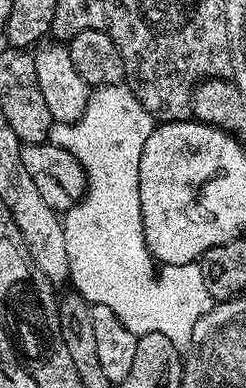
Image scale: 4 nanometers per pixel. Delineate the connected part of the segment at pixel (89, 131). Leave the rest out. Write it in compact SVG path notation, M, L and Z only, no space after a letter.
M127 83L106 84L97 87L95 91L89 95L88 105L82 114L82 118L78 118L73 124L57 124L53 123L48 140L51 143L62 146L62 150L70 150L70 154L74 154L74 158L78 158L78 162L84 167L84 173L88 176L88 191L84 195L84 199L74 205L71 210L63 213L64 233L66 234L66 254L68 255L68 277L71 287L80 297L88 301L89 305L97 304L98 306L110 306L110 310L114 310L114 314L118 314L118 318L126 326L126 330L130 330L137 338L146 334L166 334L172 340L177 342L188 342L192 339L192 331L200 318L202 318L209 310L211 310L214 301L210 294L207 293L205 283L202 280L202 270L199 263L190 264L162 264L157 262L150 254L150 250L146 246L146 238L142 230L142 202L138 198L138 162L142 162L142 146L146 146L146 138L150 138L154 127L154 121L148 111L142 106L142 102L138 102L138 98L128 87Z

